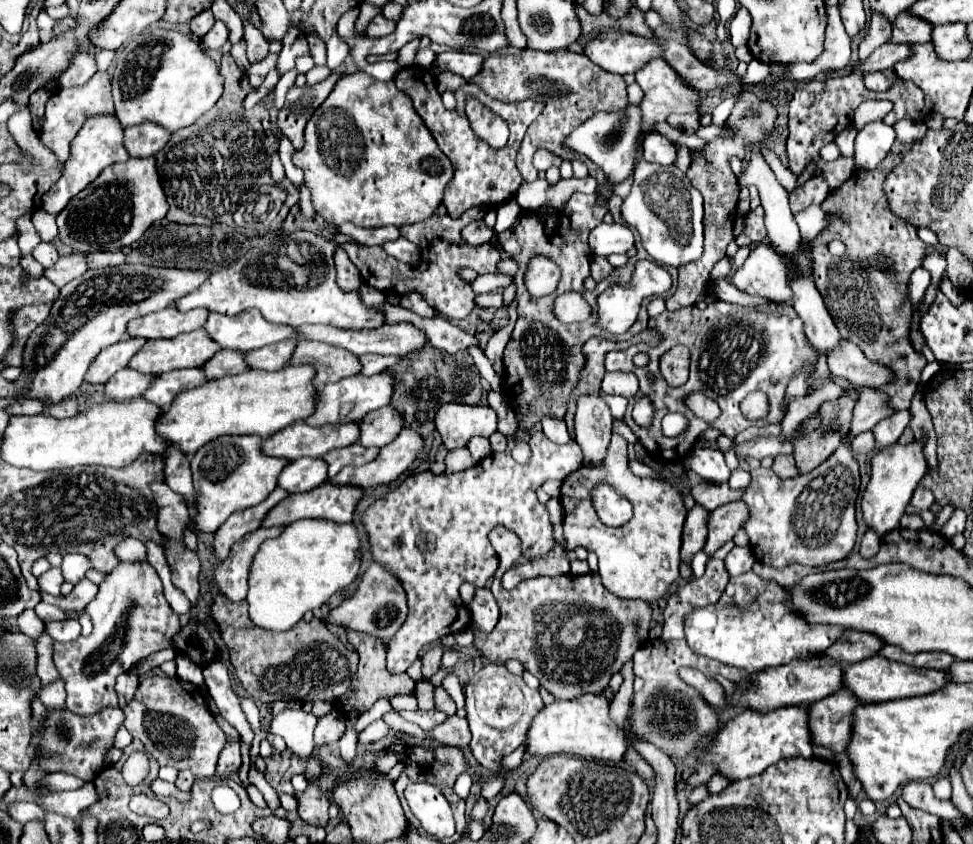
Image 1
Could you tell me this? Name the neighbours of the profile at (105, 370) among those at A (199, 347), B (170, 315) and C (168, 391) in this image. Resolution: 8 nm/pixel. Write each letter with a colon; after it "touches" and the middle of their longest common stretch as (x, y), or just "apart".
A: touches (135, 353)
B: touches (137, 337)
C: apart

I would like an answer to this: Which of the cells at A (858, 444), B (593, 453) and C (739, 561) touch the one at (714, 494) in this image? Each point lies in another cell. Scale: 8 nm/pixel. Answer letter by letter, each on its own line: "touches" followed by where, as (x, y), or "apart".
A: apart
B: apart
C: apart

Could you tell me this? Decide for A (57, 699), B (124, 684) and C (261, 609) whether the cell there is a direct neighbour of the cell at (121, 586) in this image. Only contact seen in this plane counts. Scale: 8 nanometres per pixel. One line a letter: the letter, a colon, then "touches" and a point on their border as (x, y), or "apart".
A: touches (64, 689)
B: touches (115, 683)
C: apart

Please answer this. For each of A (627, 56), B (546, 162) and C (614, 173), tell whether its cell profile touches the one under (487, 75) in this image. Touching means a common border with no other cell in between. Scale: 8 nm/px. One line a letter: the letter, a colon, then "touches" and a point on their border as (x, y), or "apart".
A: touches (600, 67)
B: touches (548, 151)
C: touches (591, 117)

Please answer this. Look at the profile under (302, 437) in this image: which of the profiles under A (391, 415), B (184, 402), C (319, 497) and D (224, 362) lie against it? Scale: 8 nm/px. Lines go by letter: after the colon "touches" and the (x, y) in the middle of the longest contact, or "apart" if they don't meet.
A: touches (358, 431)
B: touches (281, 429)
C: apart
D: apart

